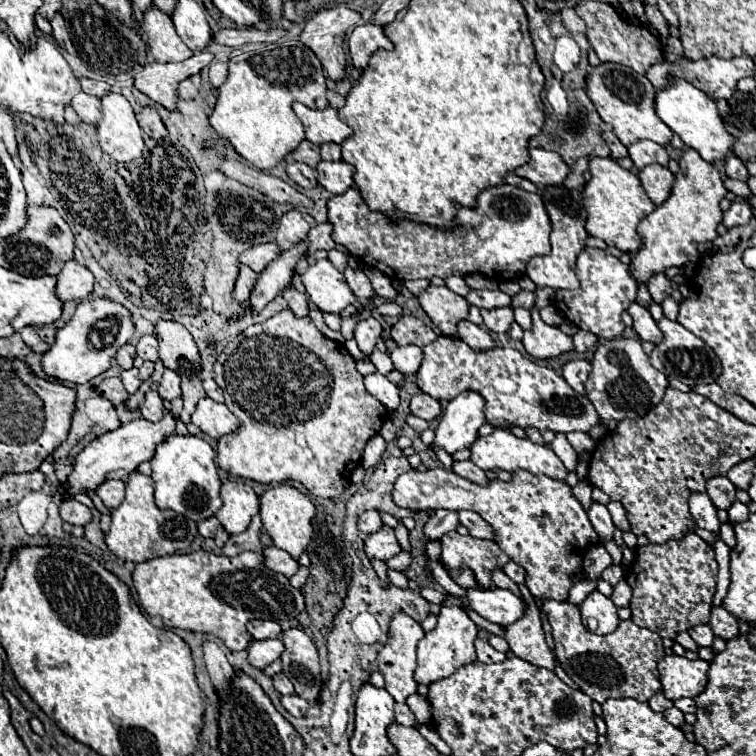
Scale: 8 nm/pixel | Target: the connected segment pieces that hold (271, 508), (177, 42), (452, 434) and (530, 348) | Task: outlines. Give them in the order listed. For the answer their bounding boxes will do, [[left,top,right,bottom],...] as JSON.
[[260,485,316,559],[140,5,192,63],[430,391,484,455],[522,311,572,359]]

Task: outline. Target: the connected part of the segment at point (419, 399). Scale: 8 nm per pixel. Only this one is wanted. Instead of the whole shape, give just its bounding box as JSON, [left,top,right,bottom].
[410,393,442,421]

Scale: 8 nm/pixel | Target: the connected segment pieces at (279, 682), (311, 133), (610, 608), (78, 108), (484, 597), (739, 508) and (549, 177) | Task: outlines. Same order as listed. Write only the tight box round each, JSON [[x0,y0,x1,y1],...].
[[272,673,294,695],[292,103,352,145],[580,591,620,635],[72,93,100,125],[442,589,524,627],[728,501,748,523],[516,149,570,185]]

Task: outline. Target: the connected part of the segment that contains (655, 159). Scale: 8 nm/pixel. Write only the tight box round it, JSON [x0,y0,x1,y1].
[628,141,668,171]

